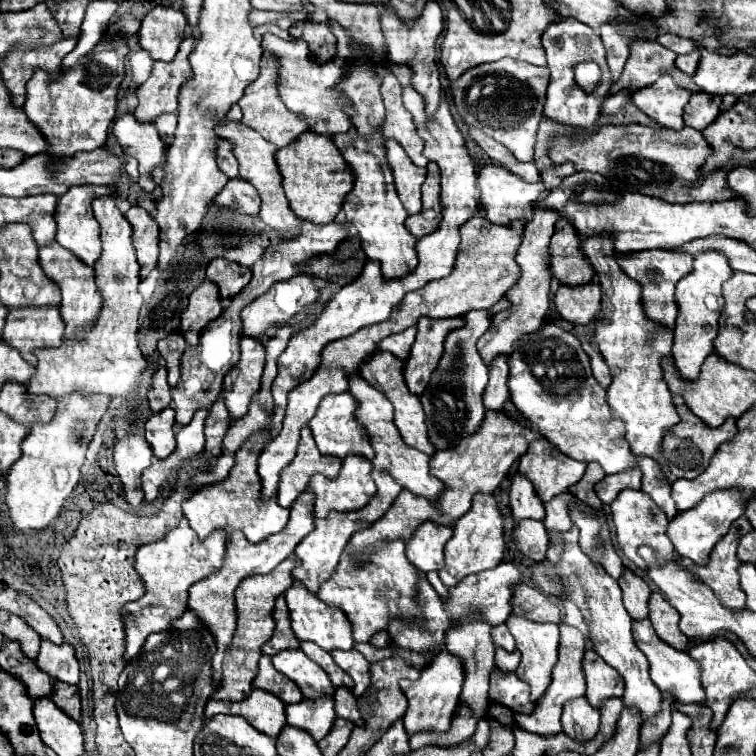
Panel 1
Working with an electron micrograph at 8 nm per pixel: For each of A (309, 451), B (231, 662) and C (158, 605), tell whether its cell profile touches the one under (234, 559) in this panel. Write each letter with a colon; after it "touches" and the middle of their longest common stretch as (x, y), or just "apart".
A: touches (296, 498)
B: touches (235, 615)
C: touches (205, 577)

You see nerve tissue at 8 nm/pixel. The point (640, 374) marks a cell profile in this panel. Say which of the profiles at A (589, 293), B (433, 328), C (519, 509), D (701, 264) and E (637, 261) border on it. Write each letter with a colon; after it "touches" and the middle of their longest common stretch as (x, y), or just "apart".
A: touches (600, 300)
B: apart
C: apart
D: touches (672, 343)
E: touches (641, 296)

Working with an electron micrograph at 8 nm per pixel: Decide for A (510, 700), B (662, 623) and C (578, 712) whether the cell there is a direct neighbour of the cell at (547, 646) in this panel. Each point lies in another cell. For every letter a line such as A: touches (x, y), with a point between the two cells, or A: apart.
A: touches (528, 685)
B: apart
C: apart

